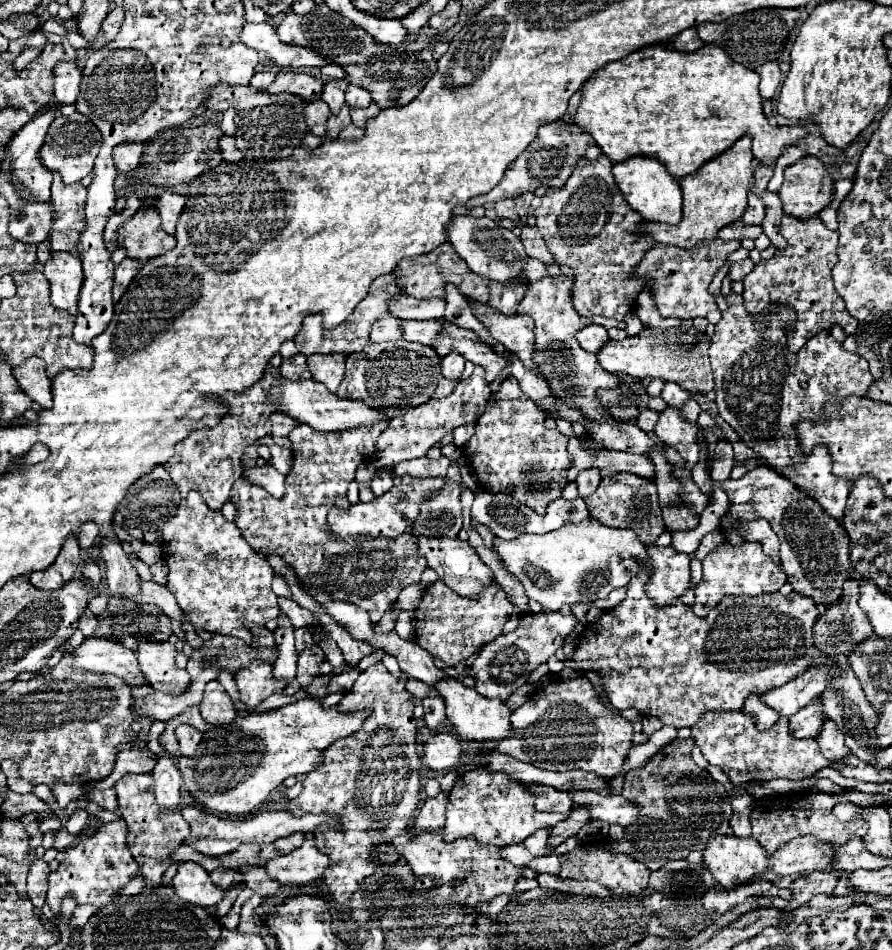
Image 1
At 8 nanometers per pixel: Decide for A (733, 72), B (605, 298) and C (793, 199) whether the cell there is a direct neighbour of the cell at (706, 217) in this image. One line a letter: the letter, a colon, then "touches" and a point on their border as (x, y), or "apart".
A: touches (723, 151)
B: touches (643, 234)
C: apart

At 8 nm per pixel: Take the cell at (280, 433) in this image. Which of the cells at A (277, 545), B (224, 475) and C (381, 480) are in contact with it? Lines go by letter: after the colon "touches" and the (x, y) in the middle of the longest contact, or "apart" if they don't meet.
A: touches (289, 434)
B: touches (270, 423)
C: apart

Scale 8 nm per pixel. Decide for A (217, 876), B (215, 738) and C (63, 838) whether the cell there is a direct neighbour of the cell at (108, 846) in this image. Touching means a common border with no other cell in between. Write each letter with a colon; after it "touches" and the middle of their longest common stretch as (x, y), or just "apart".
A: apart
B: apart
C: touches (73, 844)

